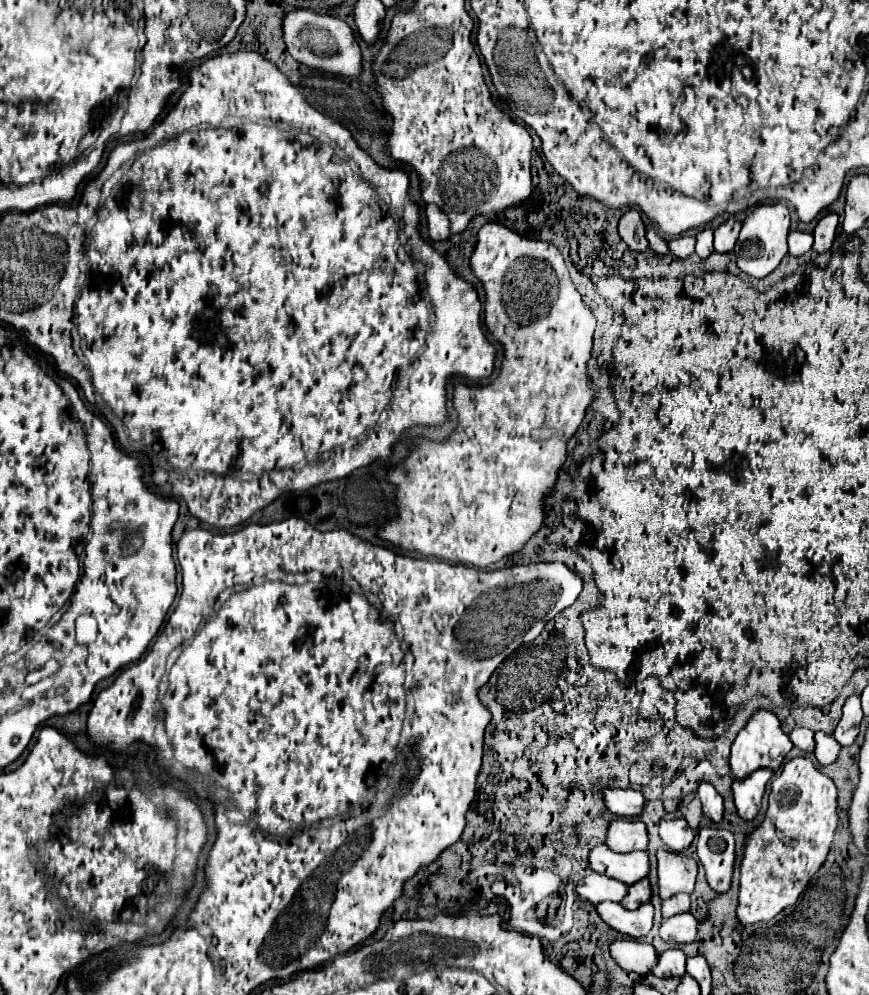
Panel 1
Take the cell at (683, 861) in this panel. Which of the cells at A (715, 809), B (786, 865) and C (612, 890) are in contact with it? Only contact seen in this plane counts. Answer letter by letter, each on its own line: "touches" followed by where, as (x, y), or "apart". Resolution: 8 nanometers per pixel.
A: apart
B: apart
C: apart

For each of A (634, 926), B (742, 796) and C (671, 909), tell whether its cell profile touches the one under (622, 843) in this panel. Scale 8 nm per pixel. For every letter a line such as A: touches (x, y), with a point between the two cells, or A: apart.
A: apart
B: apart
C: apart

